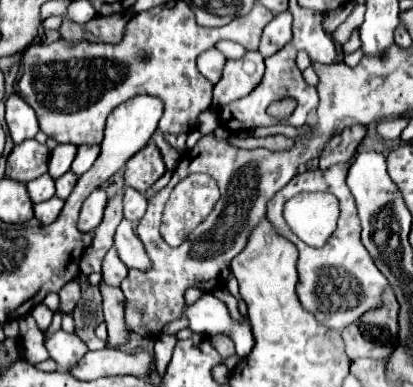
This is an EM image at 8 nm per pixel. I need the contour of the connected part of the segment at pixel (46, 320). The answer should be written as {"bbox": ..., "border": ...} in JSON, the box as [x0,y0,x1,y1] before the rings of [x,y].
{"bbox":[32,304,54,332],"border":[[[38,304],[38,306],[34,306],[34,310],[32,310],[32,316],[36,318],[36,322],[38,322],[38,328],[42,330],[42,332],[46,332],[46,328],[50,326],[50,322],[52,322],[52,316],[54,316],[54,312],[48,308],[48,306],[44,306],[44,304]]]}

